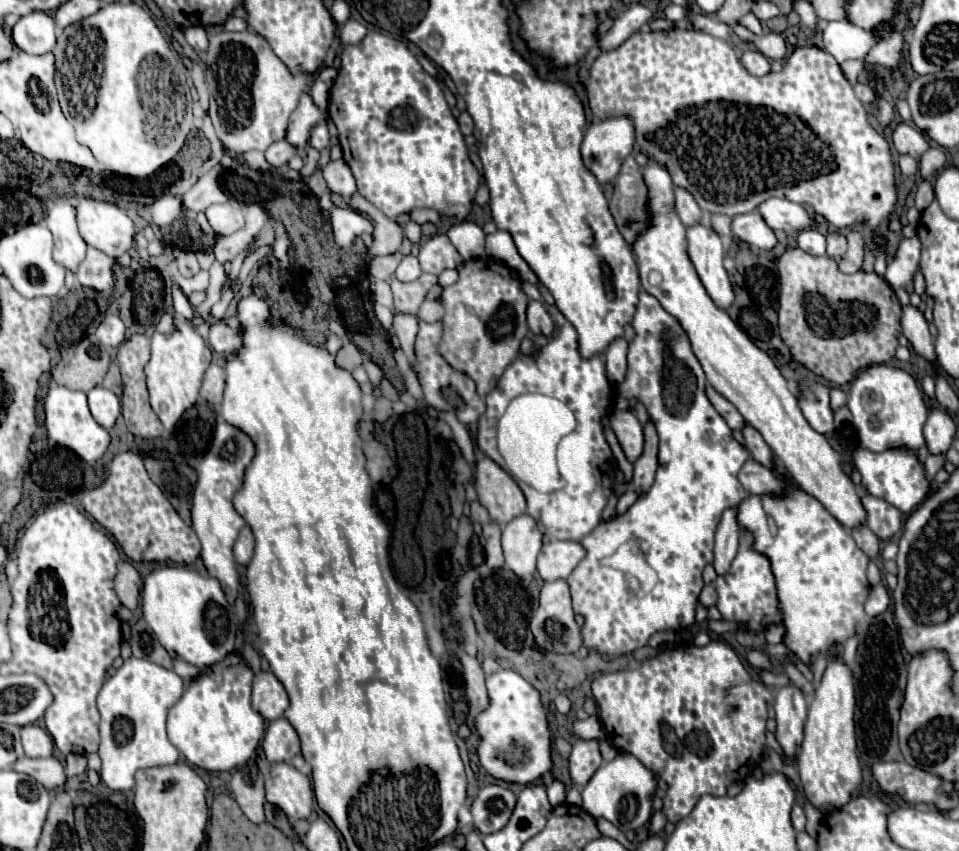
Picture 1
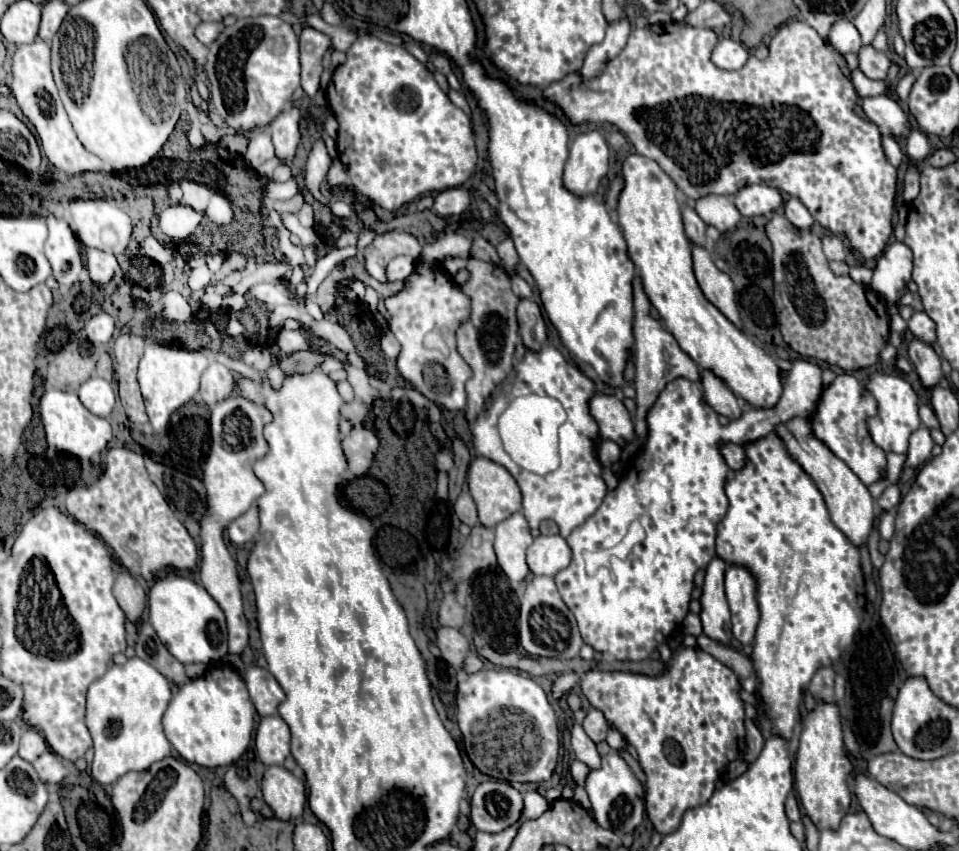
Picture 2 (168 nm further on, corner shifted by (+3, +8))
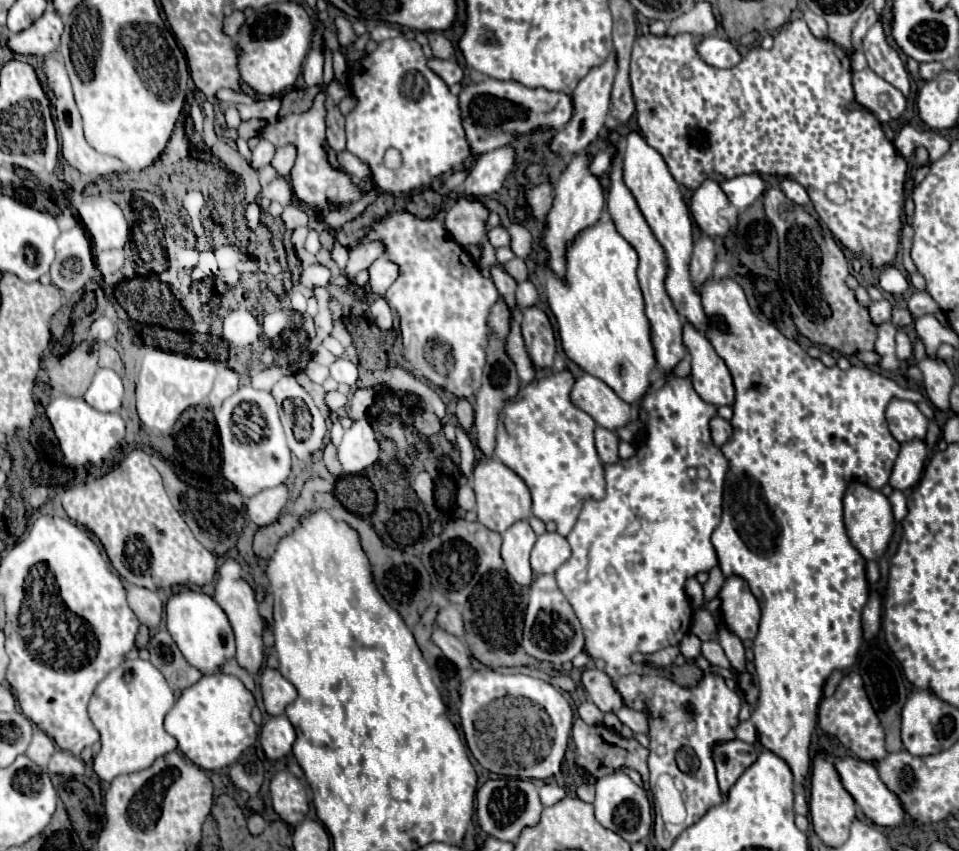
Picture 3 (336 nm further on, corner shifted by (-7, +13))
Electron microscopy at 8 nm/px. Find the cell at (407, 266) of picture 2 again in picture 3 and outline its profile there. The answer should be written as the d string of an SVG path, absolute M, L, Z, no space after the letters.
M387 256L383 258L377 258L371 268L369 268L369 276L371 276L371 282L369 282L369 288L377 294L385 294L385 290L397 280L399 276L399 266L395 262L391 262Z

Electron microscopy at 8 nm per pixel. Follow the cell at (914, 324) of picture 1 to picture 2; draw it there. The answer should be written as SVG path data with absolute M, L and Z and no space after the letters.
M913 339L909 343L909 359L911 359L923 387L933 389L933 385L937 385L941 381L941 377L943 377L941 361L939 361L937 353L933 351L933 347L925 345L919 339Z

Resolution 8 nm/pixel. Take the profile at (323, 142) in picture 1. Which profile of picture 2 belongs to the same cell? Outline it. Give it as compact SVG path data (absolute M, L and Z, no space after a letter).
M319 139L307 159L307 167L305 167L305 185L309 189L309 193L317 199L317 191L321 187L321 181L327 177L327 171L331 167L331 157L325 149L325 143Z

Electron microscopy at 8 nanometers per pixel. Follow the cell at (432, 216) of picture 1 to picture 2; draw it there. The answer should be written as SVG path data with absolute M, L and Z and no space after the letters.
M453 187L437 193L433 211L439 217L455 217L461 215L471 203L471 189L467 187Z

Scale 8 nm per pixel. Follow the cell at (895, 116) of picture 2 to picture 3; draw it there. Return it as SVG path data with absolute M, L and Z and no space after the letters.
M871 68L853 72L853 86L855 100L873 114L877 114L879 122L897 120L905 112L905 96L889 82L879 78Z

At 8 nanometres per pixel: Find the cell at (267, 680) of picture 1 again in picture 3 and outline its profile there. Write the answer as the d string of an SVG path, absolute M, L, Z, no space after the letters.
M265 668L261 672L261 694L263 694L263 704L267 714L279 716L285 712L287 704L291 704L297 698L295 686L281 676L279 670L275 668Z

